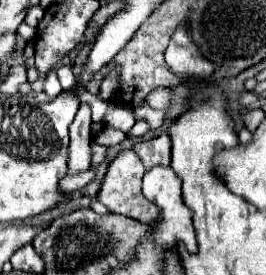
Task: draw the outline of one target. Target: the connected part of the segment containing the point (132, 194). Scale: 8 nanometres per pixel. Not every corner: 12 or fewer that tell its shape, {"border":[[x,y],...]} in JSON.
{"border":[[134,150],[108,164],[98,200],[152,224],[160,208],[144,198],[144,166]]}

